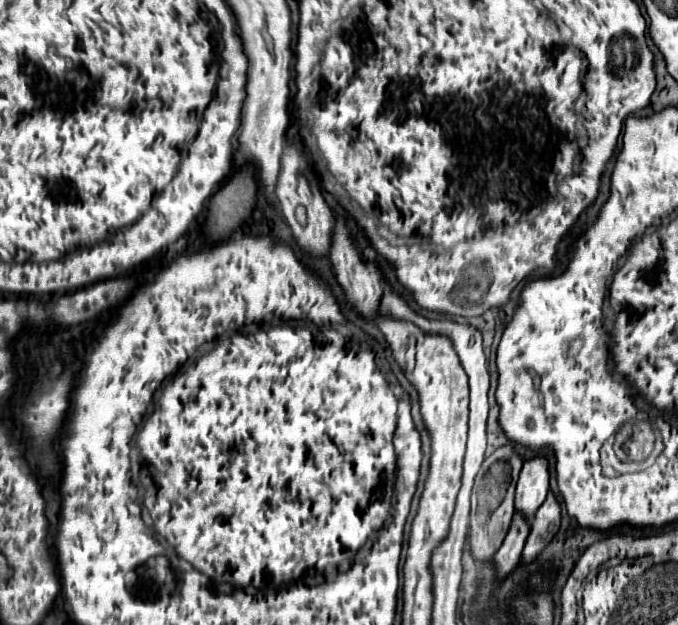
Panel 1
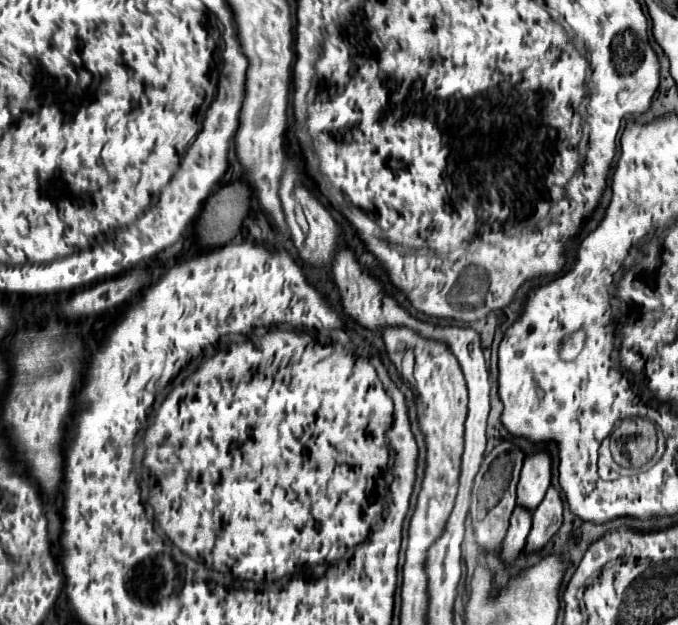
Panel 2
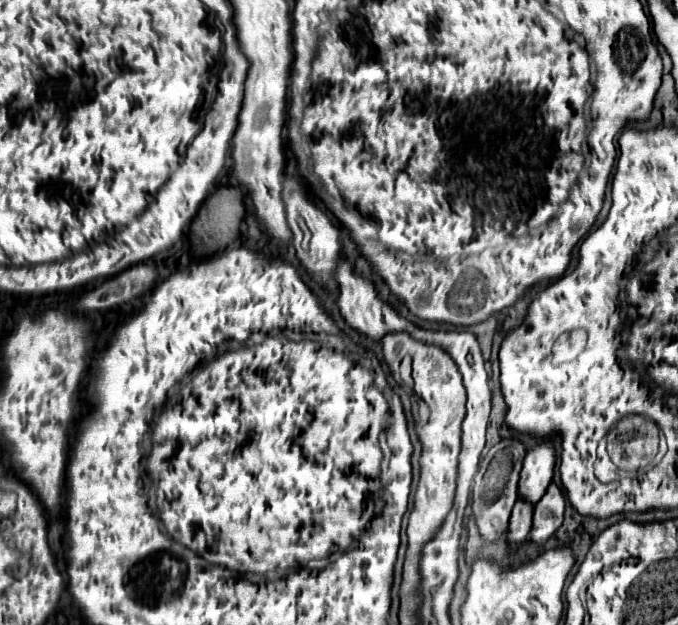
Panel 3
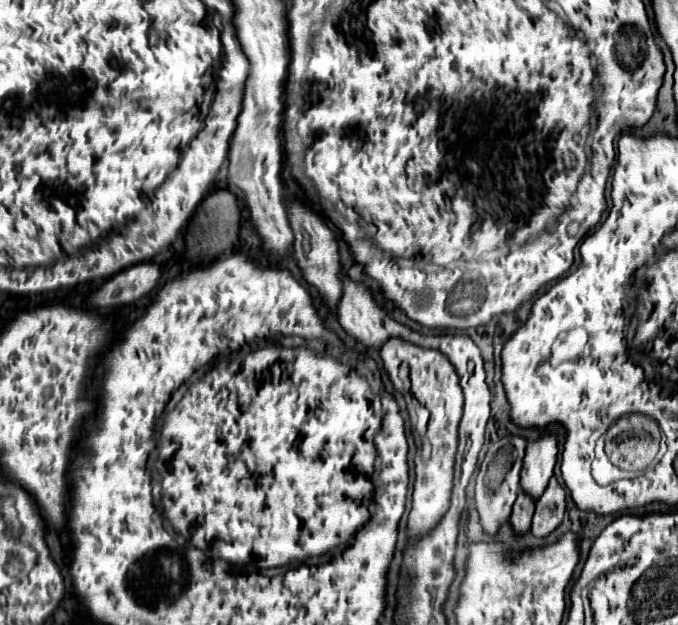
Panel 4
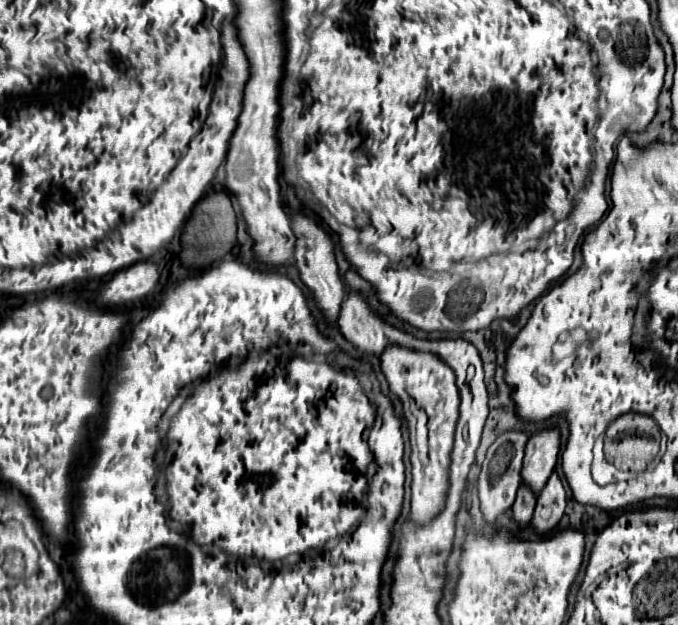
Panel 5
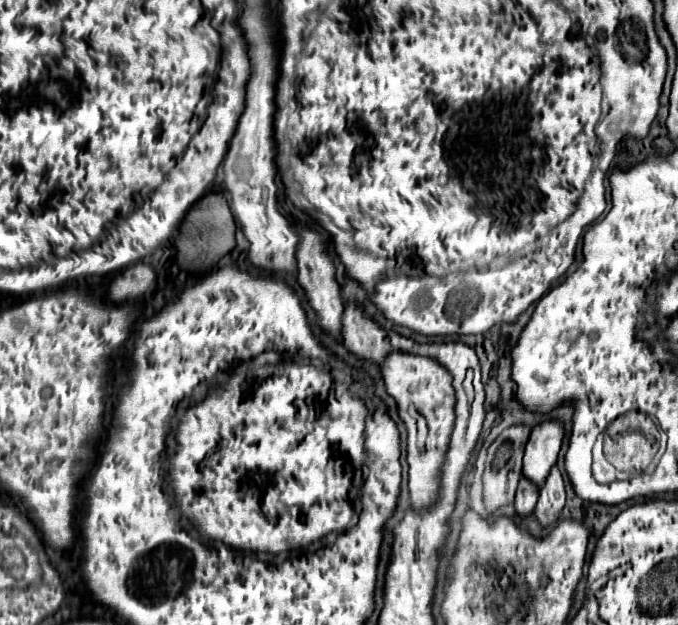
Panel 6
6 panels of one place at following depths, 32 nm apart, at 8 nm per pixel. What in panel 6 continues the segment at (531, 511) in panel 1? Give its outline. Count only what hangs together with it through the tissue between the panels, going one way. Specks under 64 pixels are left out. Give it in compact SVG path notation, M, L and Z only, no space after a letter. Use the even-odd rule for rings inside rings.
M542 422L532 430L524 452L522 474L526 474L526 478L530 478L534 486L540 488L546 482L546 476L558 460L562 436L564 428L560 422Z

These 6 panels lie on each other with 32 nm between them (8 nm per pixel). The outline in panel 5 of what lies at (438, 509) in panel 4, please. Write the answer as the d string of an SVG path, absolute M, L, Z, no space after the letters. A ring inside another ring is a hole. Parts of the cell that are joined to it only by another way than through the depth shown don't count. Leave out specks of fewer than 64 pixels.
M390 344L382 352L382 370L390 382L390 390L398 394L404 404L412 398L422 410L428 414L428 452L412 452L412 510L410 522L430 522L434 514L442 512L446 506L446 494L450 488L450 462L454 448L454 430L458 422L458 386L454 382L454 374L442 358L438 360L434 354L410 350L398 344Z

